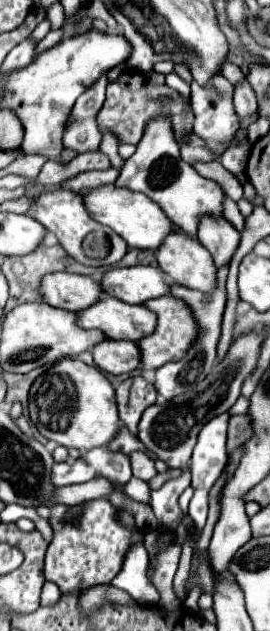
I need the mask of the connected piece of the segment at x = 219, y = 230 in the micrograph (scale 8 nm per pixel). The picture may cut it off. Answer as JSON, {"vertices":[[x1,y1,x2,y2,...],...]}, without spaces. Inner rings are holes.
{"vertices":[[204,219,200,221,200,231,198,237,204,237,204,247,210,251,212,261,216,269,230,265,238,245,240,245,240,233,224,219]]}

